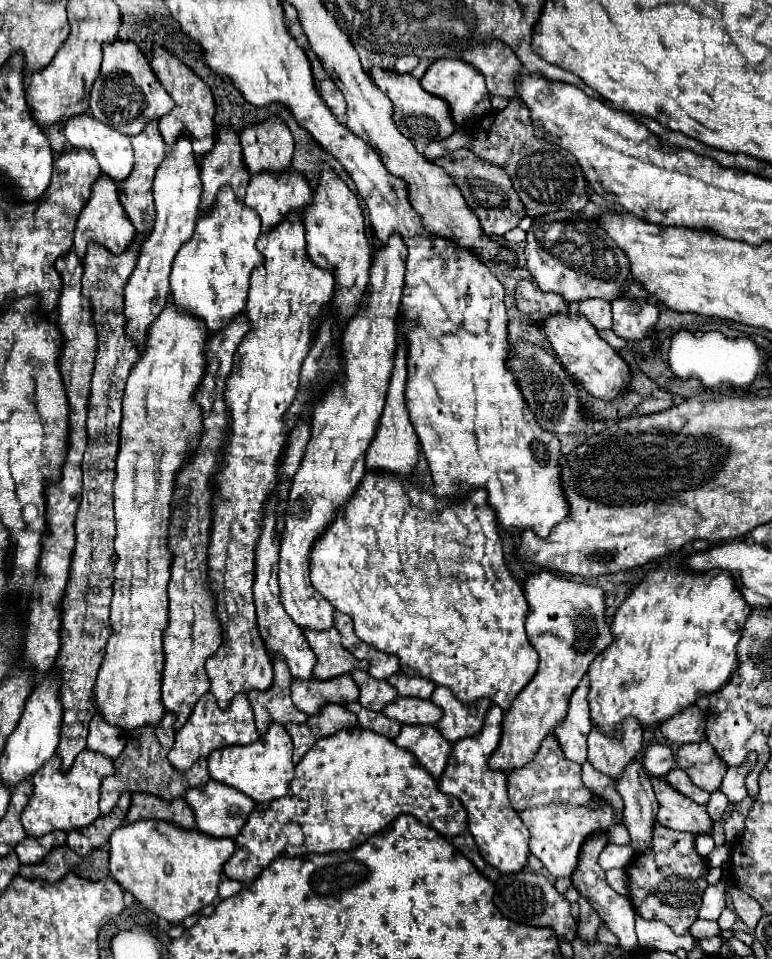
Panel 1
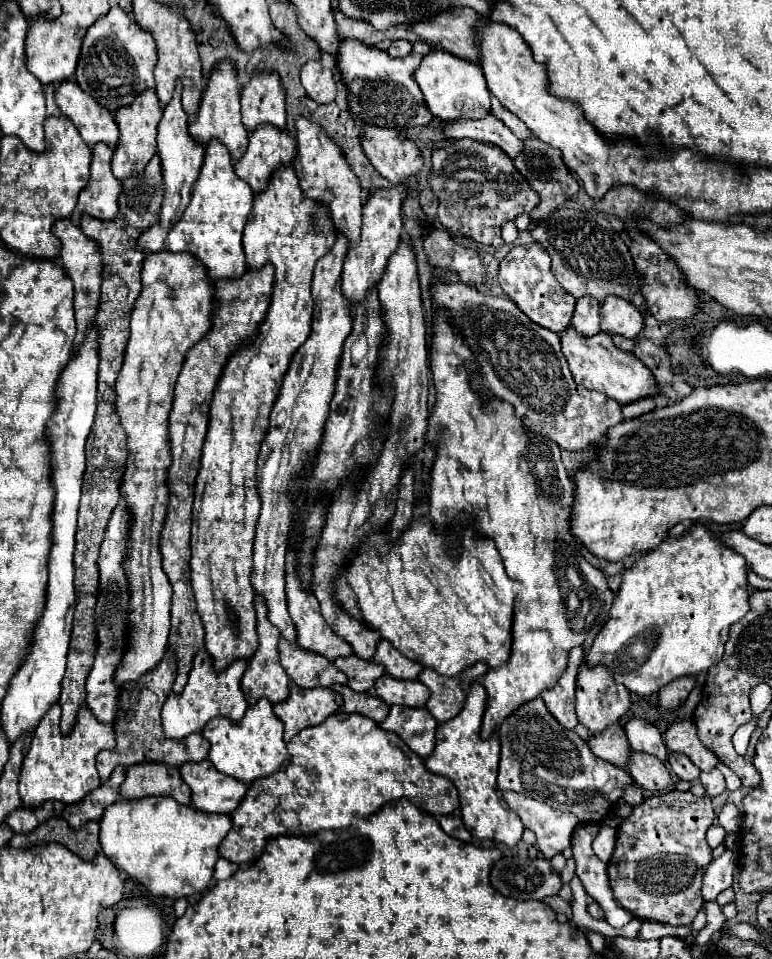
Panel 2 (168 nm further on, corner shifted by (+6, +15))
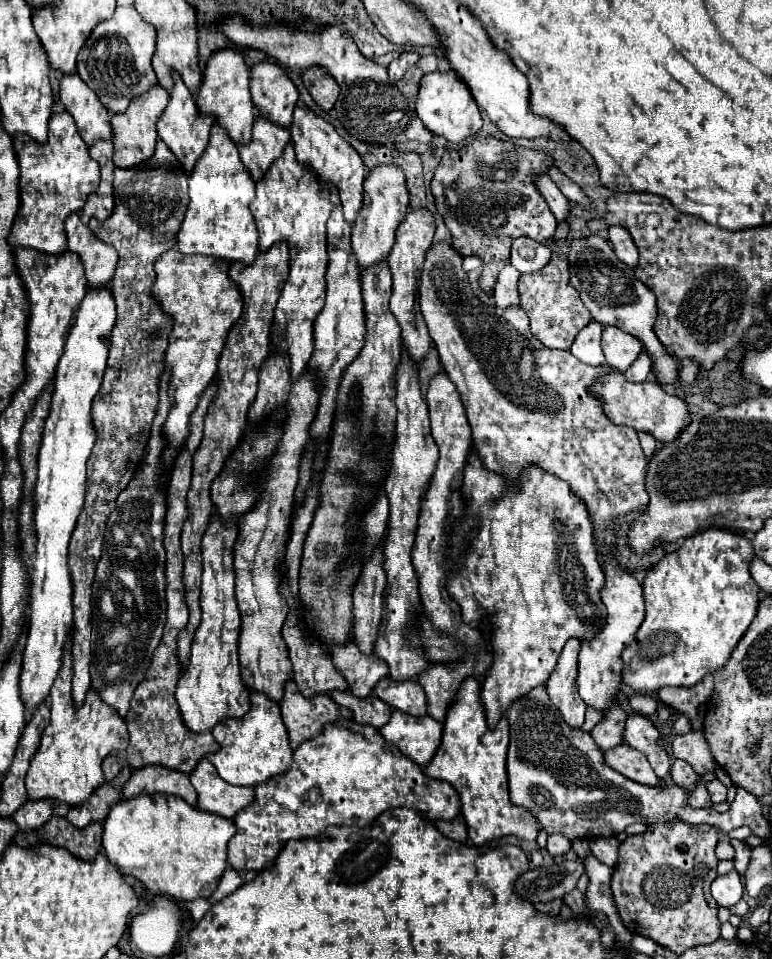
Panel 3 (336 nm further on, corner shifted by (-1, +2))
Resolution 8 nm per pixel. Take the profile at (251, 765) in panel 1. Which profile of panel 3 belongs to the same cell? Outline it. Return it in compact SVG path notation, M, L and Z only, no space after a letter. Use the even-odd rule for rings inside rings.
M250 693L250 713L240 719L224 719L212 729L220 749L208 753L206 759L216 767L218 775L230 785L248 785L268 781L274 775L282 775L292 767L292 749L288 745L288 733L284 729L278 703L264 693Z

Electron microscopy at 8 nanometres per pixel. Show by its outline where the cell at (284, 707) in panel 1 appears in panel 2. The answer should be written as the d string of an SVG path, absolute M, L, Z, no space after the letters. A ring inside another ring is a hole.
M255 598L255 610L257 610L257 636L259 636L259 648L253 656L253 660L249 660L247 670L241 678L241 690L245 694L245 700L249 706L257 704L257 700L267 698L271 704L279 704L285 702L289 698L289 678L285 674L285 670L279 664L279 652L277 652L277 644L281 634L277 632L277 628L267 620L267 612L265 612L265 604L261 604L261 600Z

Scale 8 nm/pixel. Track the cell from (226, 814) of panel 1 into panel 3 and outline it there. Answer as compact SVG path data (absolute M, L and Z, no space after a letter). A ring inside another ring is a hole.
M206 759L198 761L190 773L190 781L198 791L198 807L208 813L218 813L232 819L240 809L254 801L254 787L228 785Z

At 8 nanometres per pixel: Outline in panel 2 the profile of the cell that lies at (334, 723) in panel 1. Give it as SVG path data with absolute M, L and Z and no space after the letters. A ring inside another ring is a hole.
M291 684L291 694L285 702L275 704L273 712L285 726L285 742L299 734L307 726L321 724L343 706L341 694L331 688L303 690Z

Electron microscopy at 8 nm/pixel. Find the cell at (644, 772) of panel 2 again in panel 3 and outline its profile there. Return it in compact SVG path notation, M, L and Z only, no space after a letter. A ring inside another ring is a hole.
M620 743L604 753L604 759L608 767L622 773L624 777L642 783L642 785L658 785L660 779L654 775L652 767L648 765L648 759L638 749L632 749L626 743Z

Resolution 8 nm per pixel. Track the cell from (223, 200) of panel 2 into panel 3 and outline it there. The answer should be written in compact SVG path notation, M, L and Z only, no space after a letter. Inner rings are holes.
M218 123L210 129L210 141L198 157L190 177L190 201L178 233L178 249L182 253L204 253L250 265L258 255L256 221L248 209L254 197L254 181L240 161L236 143Z

